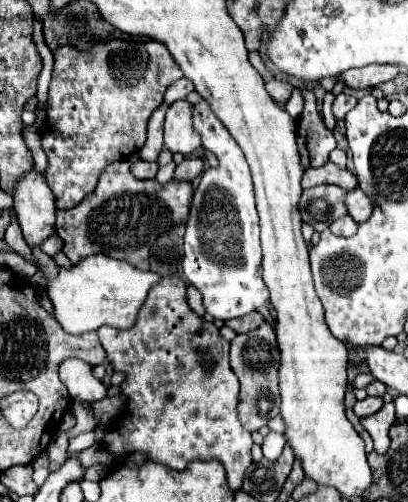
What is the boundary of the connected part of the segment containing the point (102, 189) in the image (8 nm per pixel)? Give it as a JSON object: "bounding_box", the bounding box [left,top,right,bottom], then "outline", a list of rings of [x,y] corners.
{"bounding_box":[55,161,193,269],"outline":[[[115,161],[113,165],[107,165],[99,177],[97,189],[81,201],[81,205],[75,205],[73,209],[57,211],[57,221],[55,221],[55,231],[63,239],[63,253],[69,257],[71,263],[77,263],[79,259],[93,255],[93,253],[103,253],[113,259],[123,259],[129,261],[137,269],[149,269],[149,251],[151,245],[155,243],[157,235],[163,231],[171,229],[171,225],[185,223],[189,217],[189,205],[191,205],[193,189],[189,181],[177,181],[171,179],[169,183],[161,185],[157,179],[145,179],[137,181],[129,169],[129,161]]]}

